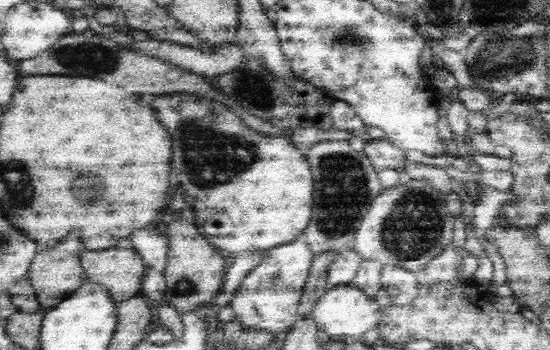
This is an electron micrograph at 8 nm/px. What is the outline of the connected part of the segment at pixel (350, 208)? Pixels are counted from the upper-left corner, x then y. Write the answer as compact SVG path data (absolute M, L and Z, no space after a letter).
M320 141L303 153L313 173L313 212L302 237L313 251L313 258L331 249L353 248L355 233L369 204L382 190L377 172L367 157L353 150L348 141Z

